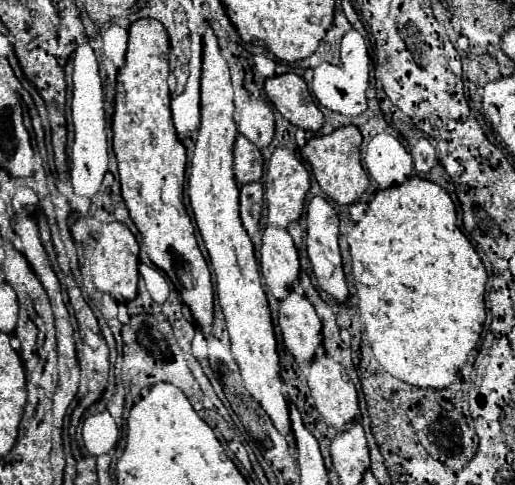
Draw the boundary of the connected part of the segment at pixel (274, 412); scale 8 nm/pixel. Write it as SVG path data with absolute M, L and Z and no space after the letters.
M205 23L203 61L201 61L201 123L193 159L189 165L189 203L195 225L203 237L215 273L217 301L223 311L225 331L231 339L233 357L241 369L247 393L267 411L273 425L291 441L289 409L279 381L279 355L269 315L267 295L261 287L261 275L255 261L255 247L239 217L239 185L233 173L233 143L239 135L233 119L233 85L229 65L221 53L215 31Z

